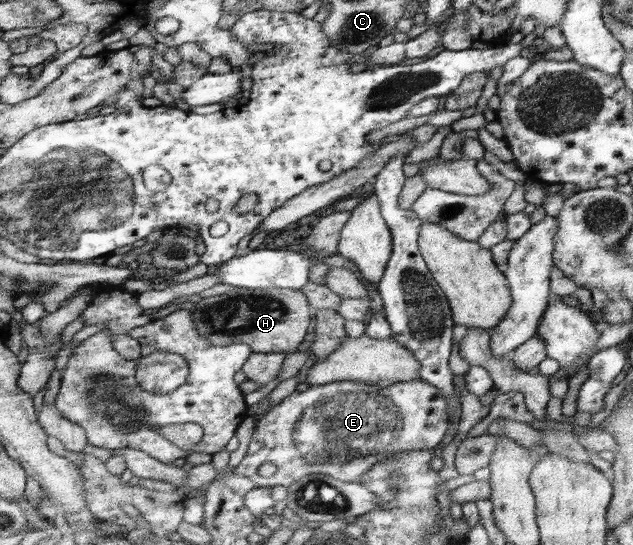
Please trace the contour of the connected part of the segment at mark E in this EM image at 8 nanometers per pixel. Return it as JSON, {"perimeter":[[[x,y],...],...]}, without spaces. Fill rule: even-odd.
{"perimeter":[[[415,380],[395,383],[385,388],[363,382],[341,381],[310,386],[305,391],[294,391],[280,403],[273,405],[263,418],[255,423],[255,431],[247,453],[234,468],[237,475],[250,478],[256,487],[289,486],[305,474],[328,474],[343,482],[360,482],[363,474],[373,465],[404,450],[429,450],[436,448],[447,432],[448,400],[437,386],[427,381]],[[271,462],[277,470],[269,477],[259,475],[259,466]]]}

